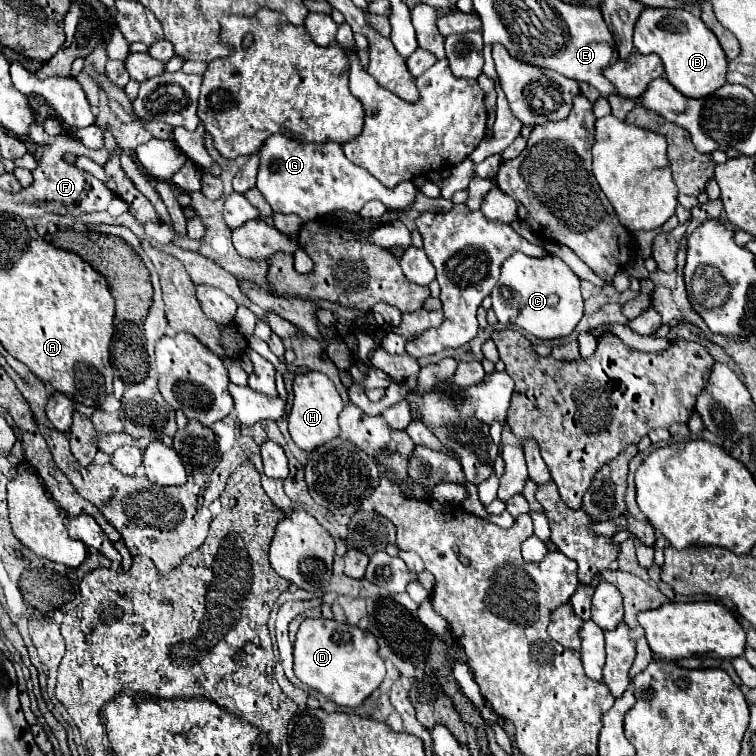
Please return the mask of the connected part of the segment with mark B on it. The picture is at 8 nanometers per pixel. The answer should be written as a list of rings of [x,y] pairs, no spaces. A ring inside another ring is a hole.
[[[644,8],[634,26],[634,46],[640,54],[656,52],[666,68],[666,78],[688,98],[704,98],[726,84],[728,58],[708,26],[688,10]]]

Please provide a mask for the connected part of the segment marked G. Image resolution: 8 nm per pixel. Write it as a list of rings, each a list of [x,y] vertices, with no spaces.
[[[272,134],[260,148],[256,186],[274,212],[296,214],[304,222],[334,210],[356,214],[370,200],[380,200],[386,208],[406,208],[416,196],[416,186],[412,182],[402,182],[396,188],[382,186],[370,172],[352,164],[336,142],[304,144],[296,138],[288,138],[286,134]]]

